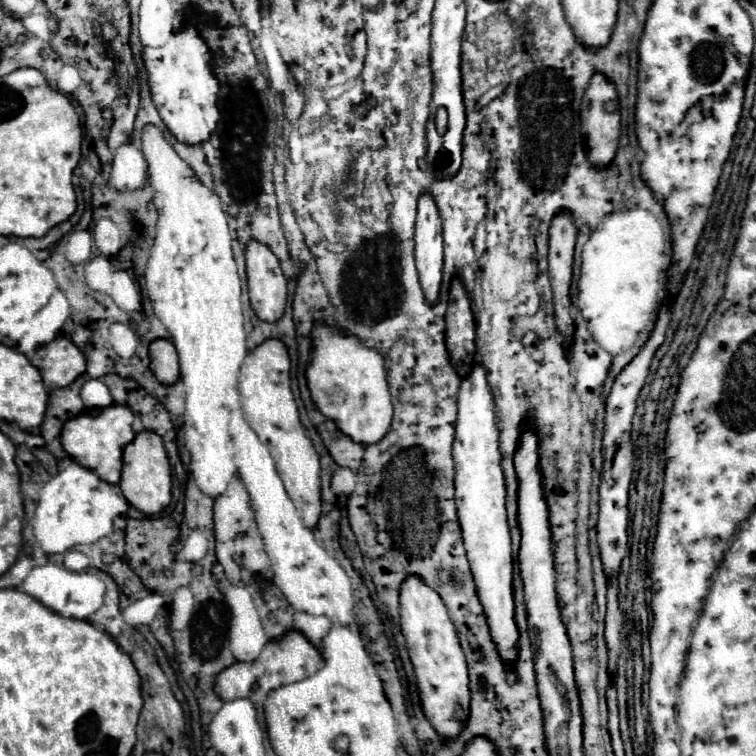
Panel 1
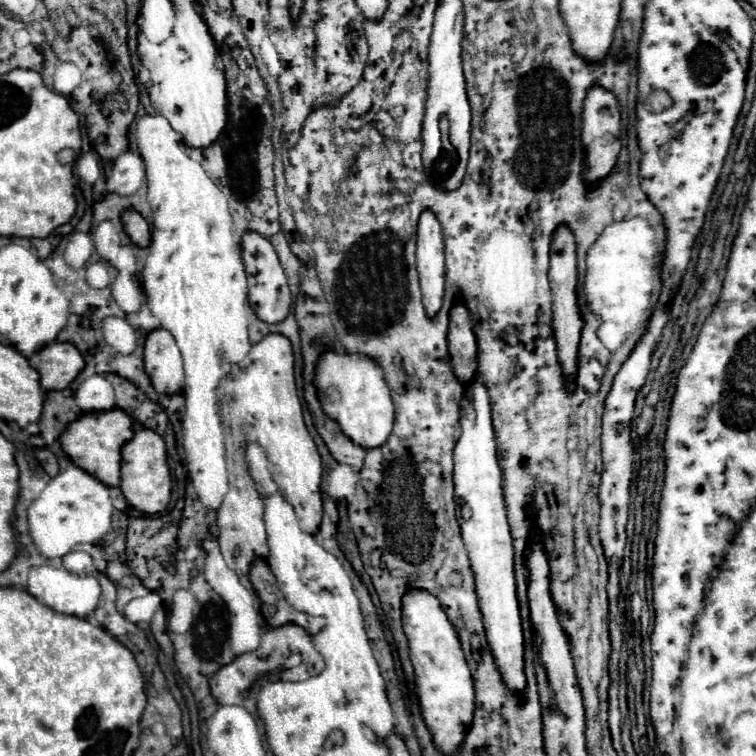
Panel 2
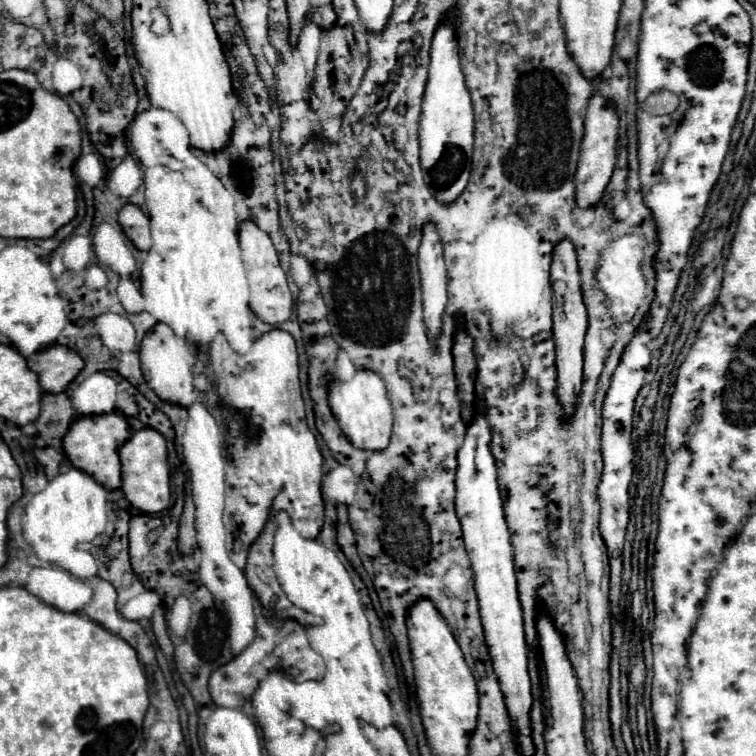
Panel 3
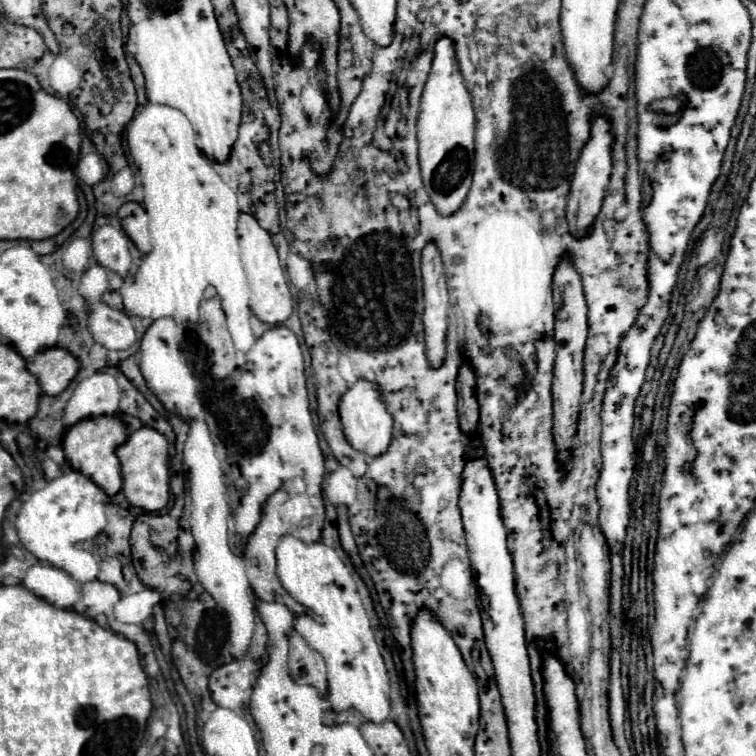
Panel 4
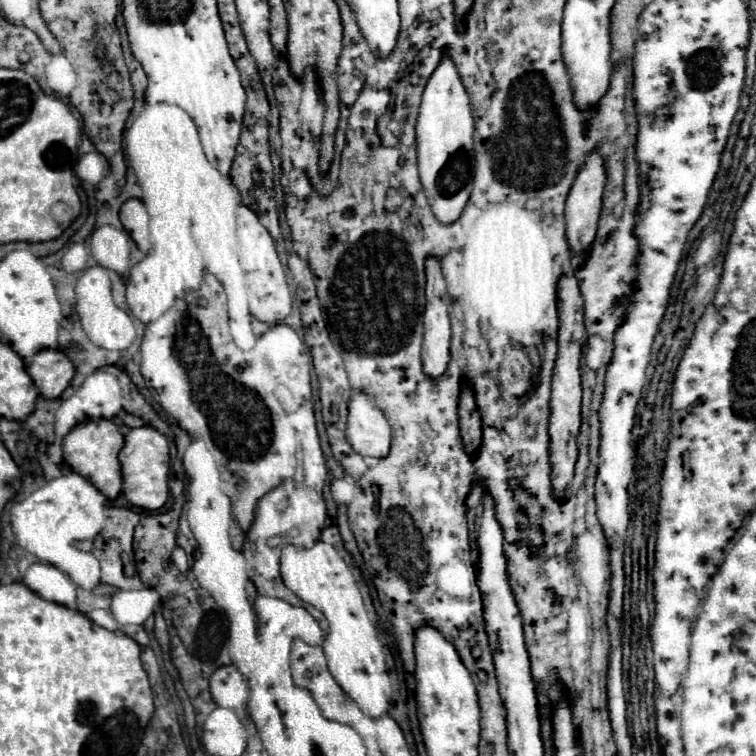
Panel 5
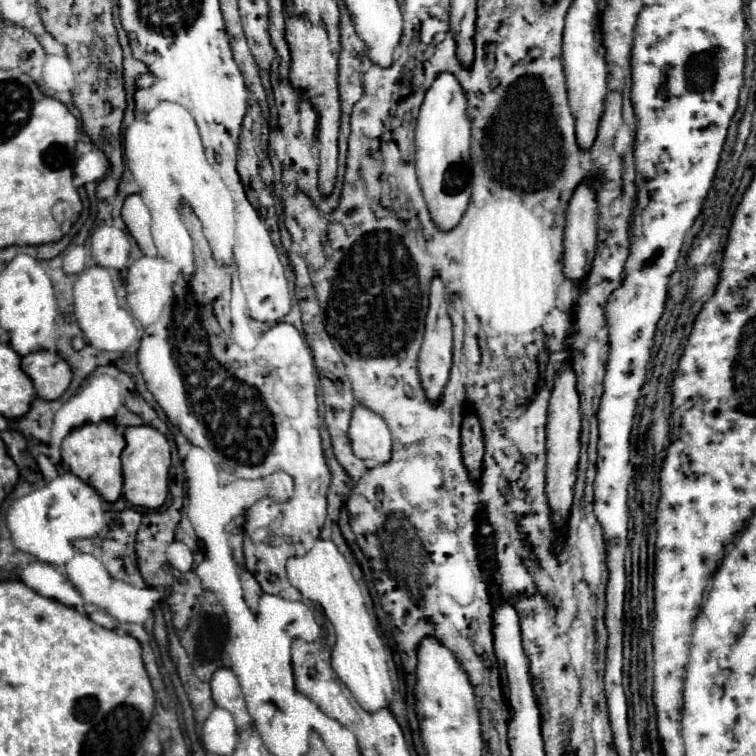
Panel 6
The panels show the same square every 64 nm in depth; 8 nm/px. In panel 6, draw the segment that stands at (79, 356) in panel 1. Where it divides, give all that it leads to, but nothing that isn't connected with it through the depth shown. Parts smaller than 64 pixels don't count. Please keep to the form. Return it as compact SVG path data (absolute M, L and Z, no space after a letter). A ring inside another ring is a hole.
M40 350L24 356L22 368L32 378L36 394L42 400L60 398L72 380L72 370L68 362L48 350Z

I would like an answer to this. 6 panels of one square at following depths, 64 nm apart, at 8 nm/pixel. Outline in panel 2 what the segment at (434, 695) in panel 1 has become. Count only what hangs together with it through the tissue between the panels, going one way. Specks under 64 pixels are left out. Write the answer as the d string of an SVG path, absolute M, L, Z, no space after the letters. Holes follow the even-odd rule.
M408 588L404 594L402 628L408 638L424 722L432 732L436 748L444 754L454 754L474 716L474 684L456 630L452 628L438 598L422 588Z

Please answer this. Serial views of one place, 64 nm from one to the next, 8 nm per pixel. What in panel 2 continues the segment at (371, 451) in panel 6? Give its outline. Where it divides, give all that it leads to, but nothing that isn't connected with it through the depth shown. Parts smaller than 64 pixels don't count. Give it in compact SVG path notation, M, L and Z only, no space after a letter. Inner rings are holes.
M330 348L316 362L314 386L318 390L322 410L338 422L342 432L354 444L362 448L376 448L388 440L394 424L394 404L382 376L382 368L376 360L364 354L338 352L336 348Z

